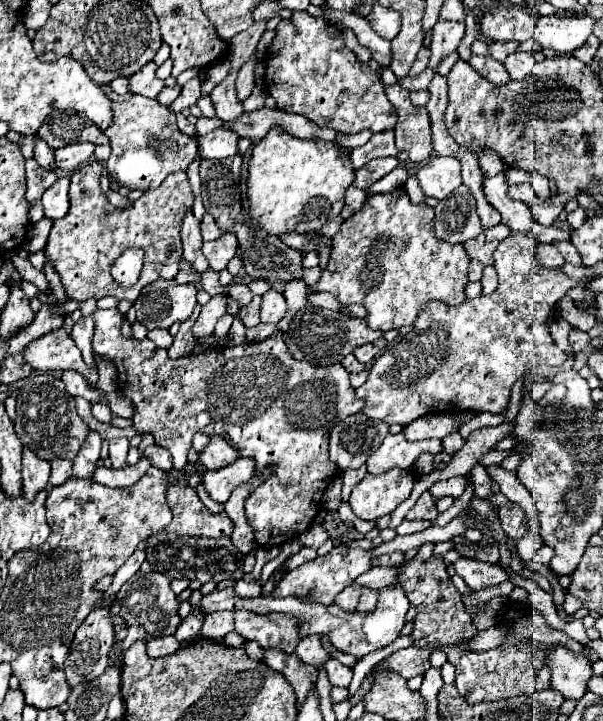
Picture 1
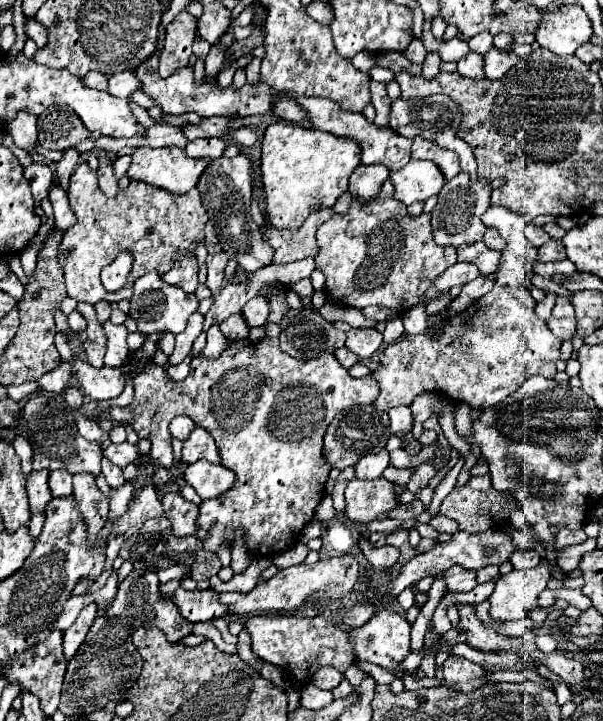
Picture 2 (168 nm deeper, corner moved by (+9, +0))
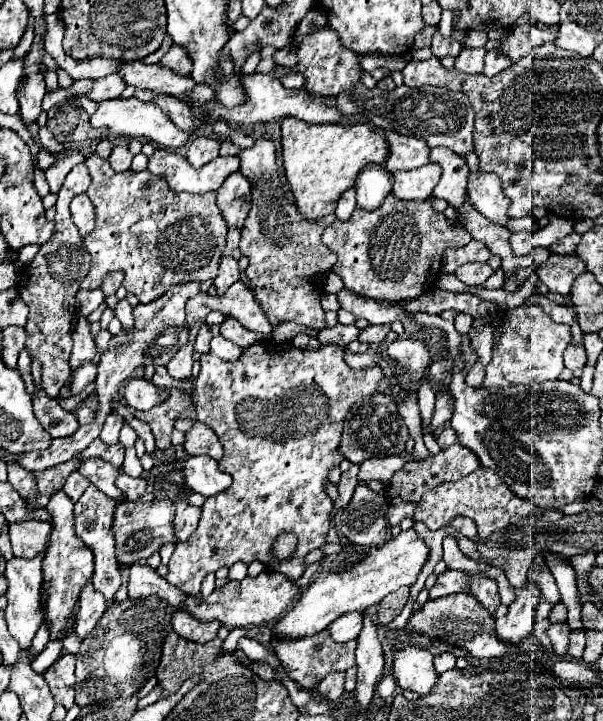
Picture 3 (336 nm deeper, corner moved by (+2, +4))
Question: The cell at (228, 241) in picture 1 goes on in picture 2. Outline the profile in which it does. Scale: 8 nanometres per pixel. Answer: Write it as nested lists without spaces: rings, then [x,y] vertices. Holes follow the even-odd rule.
[[[217,252],[217,254],[207,254],[207,286],[217,292],[223,286],[223,270],[227,266],[229,256],[225,252]]]

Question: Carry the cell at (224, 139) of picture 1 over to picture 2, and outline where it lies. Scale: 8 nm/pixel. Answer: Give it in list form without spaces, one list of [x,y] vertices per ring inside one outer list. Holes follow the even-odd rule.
[[[197,138],[185,148],[189,158],[219,158],[223,156],[225,142],[221,138]]]

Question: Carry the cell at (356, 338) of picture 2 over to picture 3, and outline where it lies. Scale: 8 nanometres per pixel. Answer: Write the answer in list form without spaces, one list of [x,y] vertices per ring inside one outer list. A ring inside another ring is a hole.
[[[388,324],[386,326],[368,326],[368,328],[364,328],[360,332],[358,340],[360,342],[368,342],[368,344],[380,344],[386,338],[388,332],[390,332],[390,326]]]

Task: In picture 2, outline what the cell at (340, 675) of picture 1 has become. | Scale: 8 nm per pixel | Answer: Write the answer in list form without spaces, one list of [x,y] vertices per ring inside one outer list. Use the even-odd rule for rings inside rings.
[[[323,666],[317,670],[317,674],[313,674],[311,682],[317,686],[317,688],[323,688],[323,690],[333,690],[339,682],[343,680],[343,674],[337,672],[333,666]]]

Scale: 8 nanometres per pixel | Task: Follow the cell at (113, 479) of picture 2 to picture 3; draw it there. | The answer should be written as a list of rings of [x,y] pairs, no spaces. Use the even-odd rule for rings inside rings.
[[[118,474],[116,486],[124,492],[128,502],[136,502],[142,494],[146,494],[146,480],[144,478],[132,478],[128,474]]]

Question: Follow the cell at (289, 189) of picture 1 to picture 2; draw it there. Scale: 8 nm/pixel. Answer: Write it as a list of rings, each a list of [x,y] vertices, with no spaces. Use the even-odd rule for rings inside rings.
[[[273,122],[267,126],[261,142],[261,182],[265,192],[265,206],[263,214],[269,218],[273,228],[299,228],[301,222],[321,208],[329,208],[335,200],[347,192],[347,182],[351,172],[361,164],[359,160],[359,146],[353,140],[343,140],[331,136],[329,132],[307,128],[301,124],[289,122]]]

